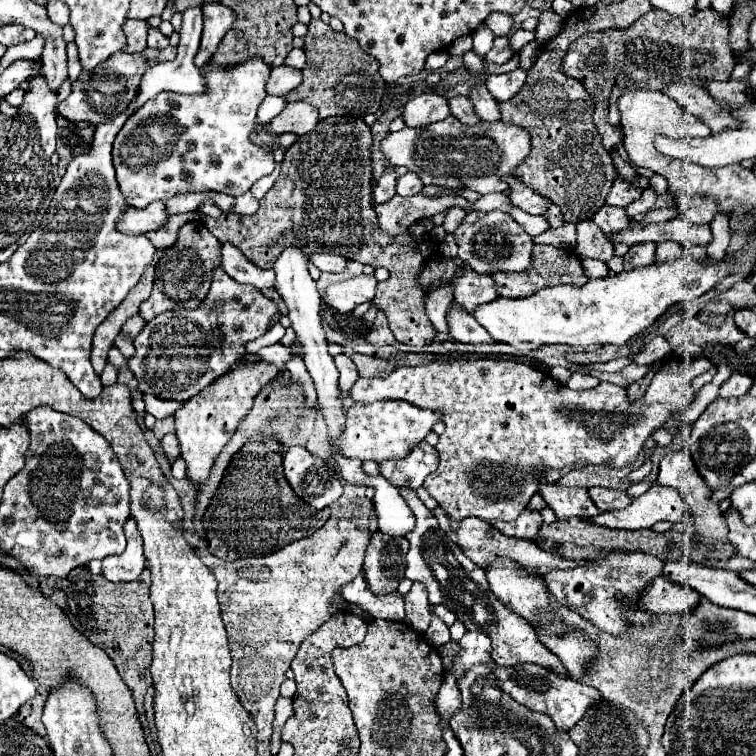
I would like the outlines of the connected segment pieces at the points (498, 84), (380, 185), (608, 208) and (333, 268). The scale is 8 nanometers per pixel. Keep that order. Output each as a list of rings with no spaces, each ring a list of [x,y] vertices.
[[[514,69],[504,75],[488,75],[486,87],[498,101],[506,101],[518,93],[518,89],[524,85],[524,81],[526,81],[526,71]]]
[[[392,171],[382,173],[380,181],[374,187],[374,201],[376,203],[386,203],[386,201],[390,201],[394,197],[394,187],[396,187],[394,179],[396,179],[396,175]]]
[[[604,205],[596,211],[596,215],[592,217],[592,221],[604,231],[604,233],[614,233],[620,231],[624,227],[628,227],[630,219],[626,217],[622,207],[614,207],[614,205]]]
[[[312,253],[310,261],[320,271],[328,271],[328,273],[340,273],[346,267],[346,259],[340,255],[332,255],[332,253]]]

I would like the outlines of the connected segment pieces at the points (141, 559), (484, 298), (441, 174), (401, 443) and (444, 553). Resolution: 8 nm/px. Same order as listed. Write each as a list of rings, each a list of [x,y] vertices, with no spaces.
[[[130,517],[124,525],[126,533],[126,549],[120,555],[110,555],[102,559],[102,575],[108,577],[108,581],[136,581],[146,567],[146,557],[142,553],[142,543],[136,543],[136,523]]]
[[[462,265],[462,273],[452,281],[452,289],[454,301],[458,301],[468,313],[472,313],[472,307],[478,307],[480,303],[498,299],[498,285],[492,275],[480,275],[468,265]]]
[[[448,115],[444,121],[426,125],[426,127],[404,127],[396,133],[388,133],[380,141],[380,151],[384,153],[386,161],[390,165],[402,165],[408,171],[416,173],[424,185],[436,185],[436,187],[466,187],[476,191],[478,195],[488,195],[488,193],[504,193],[508,191],[508,183],[504,177],[510,177],[516,167],[528,157],[532,147],[532,137],[530,133],[514,123],[504,123],[500,121],[480,121],[476,125],[464,125],[460,123],[454,115]]]
[[[382,399],[374,403],[354,403],[346,409],[346,425],[344,431],[332,439],[340,451],[340,455],[348,459],[360,461],[376,461],[382,463],[386,459],[402,459],[412,451],[412,447],[424,439],[430,429],[442,421],[442,411],[436,409],[420,409],[408,401]]]
[[[402,487],[400,493],[404,495],[408,507],[414,513],[416,525],[414,529],[406,535],[410,541],[410,551],[406,555],[406,577],[412,581],[420,581],[428,589],[428,599],[432,605],[446,605],[456,613],[460,621],[464,621],[468,631],[484,631],[492,639],[492,659],[496,659],[498,665],[502,667],[514,667],[520,663],[536,663],[540,667],[550,669],[558,677],[566,675],[566,669],[562,661],[550,653],[534,635],[532,627],[524,623],[518,615],[514,615],[500,599],[490,591],[488,579],[482,567],[472,563],[456,543],[452,543],[438,527],[436,517],[432,511],[424,507],[424,503],[416,497],[414,489]]]

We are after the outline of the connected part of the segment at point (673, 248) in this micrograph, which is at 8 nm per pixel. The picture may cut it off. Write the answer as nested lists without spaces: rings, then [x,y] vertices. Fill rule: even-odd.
[[[664,241],[664,243],[658,243],[656,263],[668,261],[668,259],[676,259],[680,255],[684,255],[684,249],[680,247],[680,243],[676,243],[676,241]]]

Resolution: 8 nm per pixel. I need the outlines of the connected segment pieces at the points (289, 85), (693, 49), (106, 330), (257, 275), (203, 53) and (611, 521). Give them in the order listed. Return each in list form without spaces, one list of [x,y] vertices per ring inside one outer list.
[[[280,65],[280,67],[274,67],[270,73],[270,79],[266,83],[266,93],[286,95],[288,91],[292,91],[300,83],[302,83],[302,71],[300,69]]]
[[[652,9],[642,15],[632,27],[620,31],[586,33],[572,41],[564,59],[562,71],[578,79],[592,95],[596,111],[594,125],[602,135],[602,145],[612,151],[622,139],[622,131],[608,123],[608,99],[616,83],[616,75],[626,71],[630,75],[628,85],[644,89],[660,89],[668,81],[688,79],[696,85],[706,81],[726,81],[736,65],[734,51],[730,47],[730,15],[722,15],[714,9],[698,11],[692,17],[670,17],[666,11]]]
[[[154,263],[152,267],[148,267],[148,271],[144,271],[140,283],[136,285],[136,289],[132,289],[128,293],[128,297],[124,299],[124,303],[120,303],[120,307],[116,307],[106,321],[96,329],[94,333],[94,345],[92,345],[92,365],[98,373],[102,373],[104,365],[106,365],[106,357],[108,357],[108,349],[114,345],[116,335],[120,333],[120,327],[138,313],[138,307],[142,301],[146,301],[150,297],[152,291],[152,281],[154,281]]]
[[[224,243],[222,245],[222,269],[234,277],[238,283],[252,285],[260,291],[274,287],[274,271],[260,269],[254,263],[250,263],[234,245]]]
[[[204,3],[202,11],[204,11],[204,33],[200,51],[196,55],[196,65],[202,65],[214,55],[222,37],[230,31],[236,19],[236,13],[222,3]]]
[[[654,485],[644,495],[632,499],[628,507],[588,517],[588,521],[616,529],[644,529],[652,527],[658,521],[684,523],[688,519],[686,513],[688,507],[680,499],[680,495],[676,495],[676,491]]]

